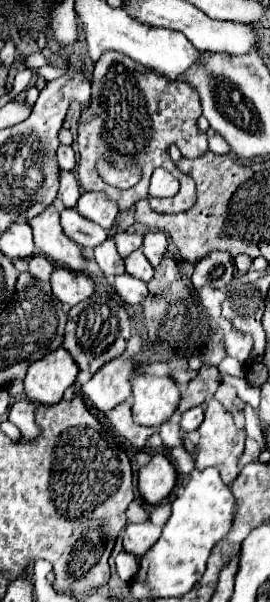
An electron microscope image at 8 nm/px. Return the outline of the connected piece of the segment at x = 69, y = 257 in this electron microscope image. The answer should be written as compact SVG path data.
M48 205L44 213L32 217L28 225L34 231L36 253L48 257L60 267L72 271L84 271L84 257L80 255L80 245L68 239L60 227L60 213L54 205Z

